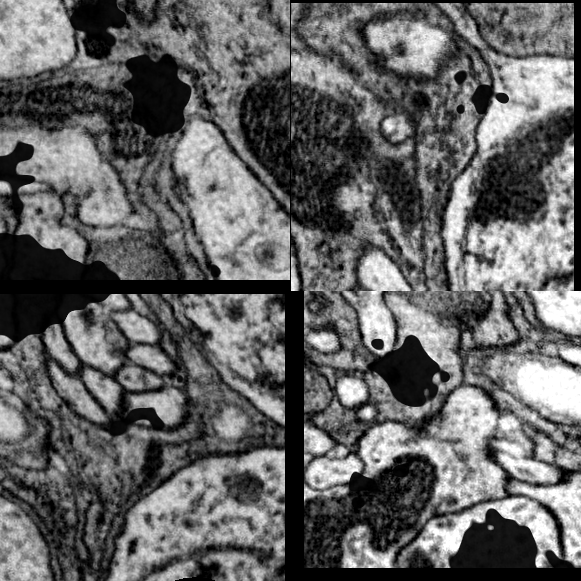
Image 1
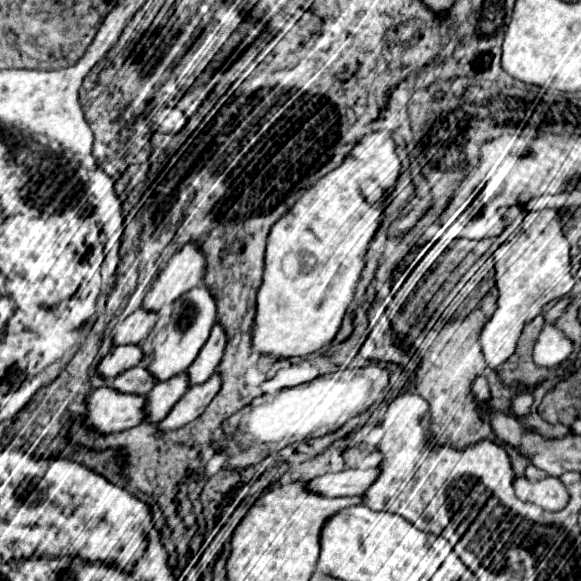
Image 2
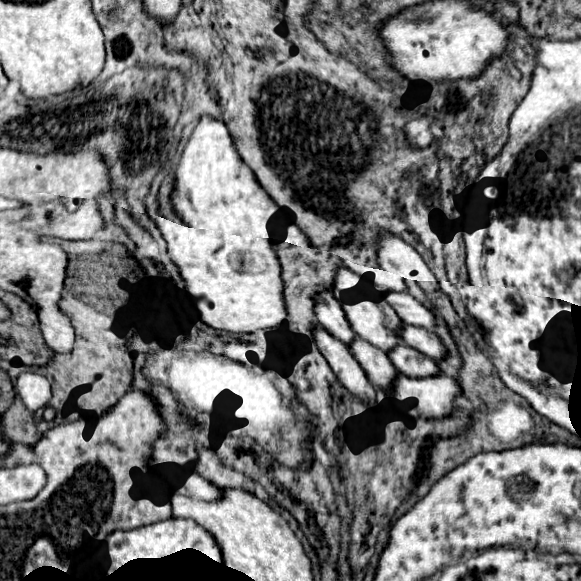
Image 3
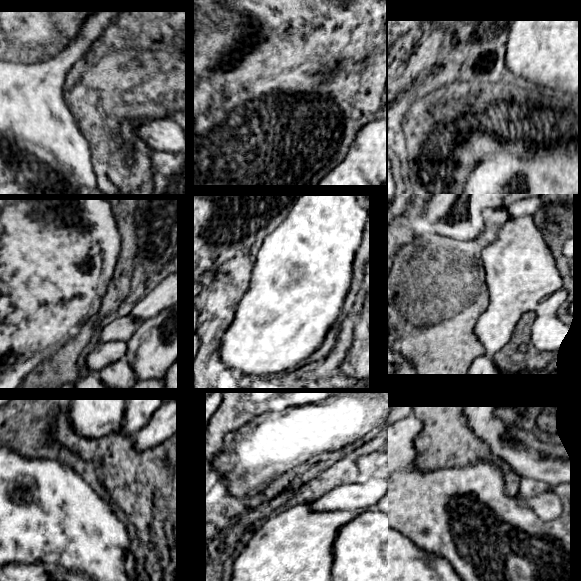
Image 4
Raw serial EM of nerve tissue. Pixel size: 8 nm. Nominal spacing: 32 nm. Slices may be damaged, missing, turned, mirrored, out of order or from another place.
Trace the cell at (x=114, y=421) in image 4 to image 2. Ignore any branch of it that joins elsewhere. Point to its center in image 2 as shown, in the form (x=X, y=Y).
(x=108, y=411)

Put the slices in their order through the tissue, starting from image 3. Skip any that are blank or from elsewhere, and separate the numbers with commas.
3, 1, 2, 4

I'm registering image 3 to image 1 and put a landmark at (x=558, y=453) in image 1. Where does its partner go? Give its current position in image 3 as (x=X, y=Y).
(x=226, y=471)

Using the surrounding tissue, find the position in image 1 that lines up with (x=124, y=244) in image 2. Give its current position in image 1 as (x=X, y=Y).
(x=443, y=253)

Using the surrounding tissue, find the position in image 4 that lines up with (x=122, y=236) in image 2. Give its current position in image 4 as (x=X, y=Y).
(x=122, y=253)

